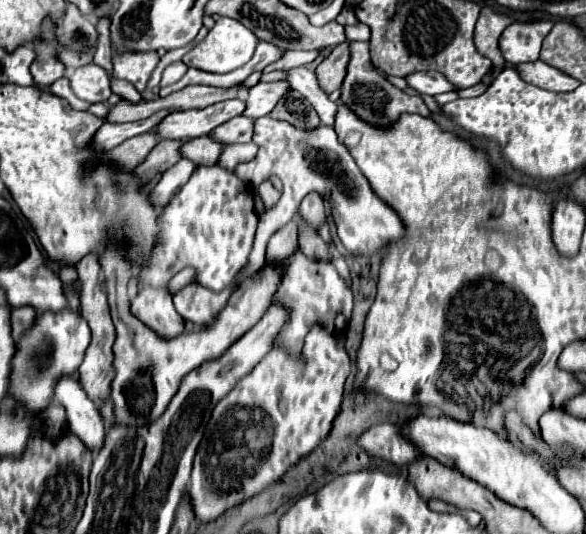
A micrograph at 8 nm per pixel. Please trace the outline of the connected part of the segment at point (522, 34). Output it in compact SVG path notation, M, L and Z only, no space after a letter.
M552 20L516 22L510 24L500 36L500 50L508 64L518 66L524 62L536 62L544 36L552 30Z

